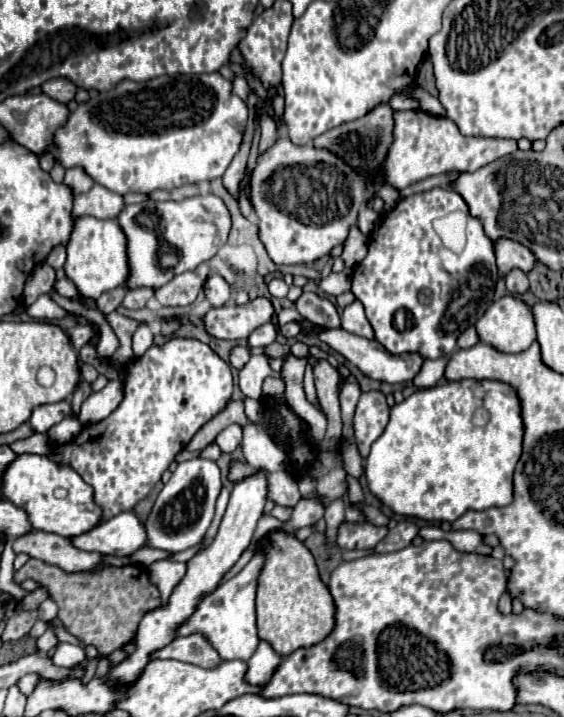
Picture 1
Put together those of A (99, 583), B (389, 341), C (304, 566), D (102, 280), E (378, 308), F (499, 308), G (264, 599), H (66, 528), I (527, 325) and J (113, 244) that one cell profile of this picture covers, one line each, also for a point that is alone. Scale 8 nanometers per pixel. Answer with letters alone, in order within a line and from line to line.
A
B E
C G
D J
F I
H

